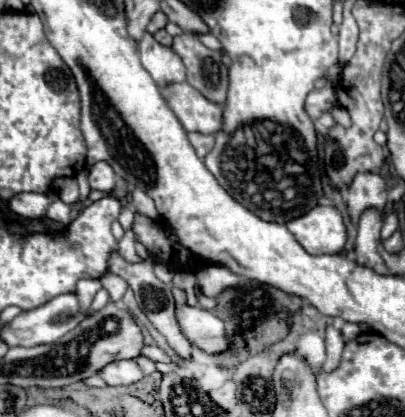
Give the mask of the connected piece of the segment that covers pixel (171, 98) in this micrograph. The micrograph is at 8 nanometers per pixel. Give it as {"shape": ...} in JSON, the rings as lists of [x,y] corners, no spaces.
{"shape":[[[172,82],[164,88],[164,100],[178,116],[186,132],[214,134],[222,128],[222,108],[208,102],[186,82]]]}

